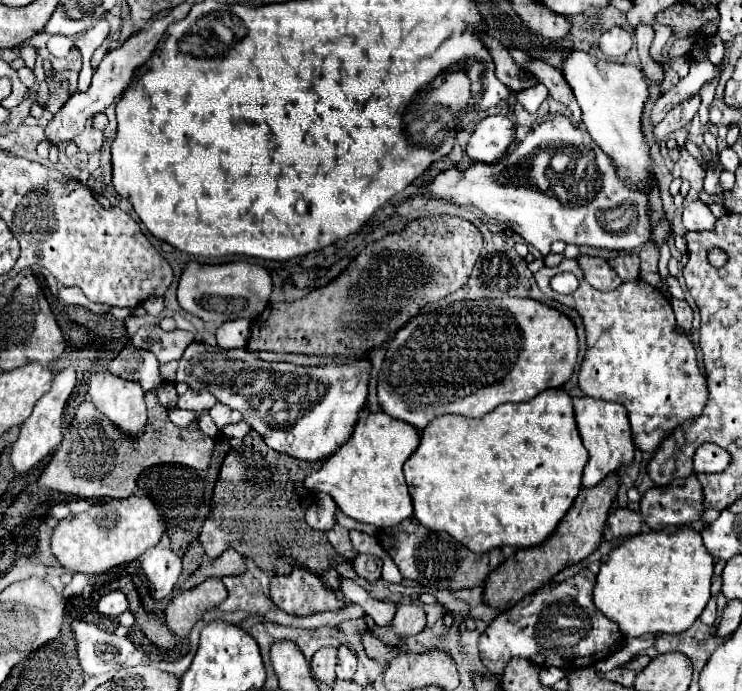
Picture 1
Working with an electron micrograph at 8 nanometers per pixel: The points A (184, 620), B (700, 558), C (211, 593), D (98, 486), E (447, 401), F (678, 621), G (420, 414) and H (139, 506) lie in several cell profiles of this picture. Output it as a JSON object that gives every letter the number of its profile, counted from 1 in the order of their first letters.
{"A":1,"B":2,"C":1,"D":3,"E":4,"F":2,"G":4,"H":5}

